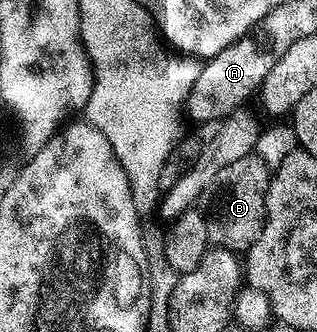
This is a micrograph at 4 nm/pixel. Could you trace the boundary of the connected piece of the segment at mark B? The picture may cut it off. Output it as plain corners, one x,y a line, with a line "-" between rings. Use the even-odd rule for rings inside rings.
259,153
241,157
241,161
233,161
233,165
223,170
214,192
215,204
209,210
211,233
222,250
246,253
261,237
261,229
267,220
267,190
272,174
266,158

